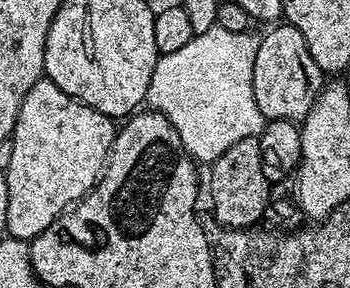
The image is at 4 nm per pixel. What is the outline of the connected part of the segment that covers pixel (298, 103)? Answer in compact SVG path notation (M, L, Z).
M280 22L269 28L272 29L265 36L259 37L258 54L254 54L254 102L258 102L258 110L262 110L265 121L303 121L320 97L325 77L318 62L310 58L306 38L298 34L294 25Z

